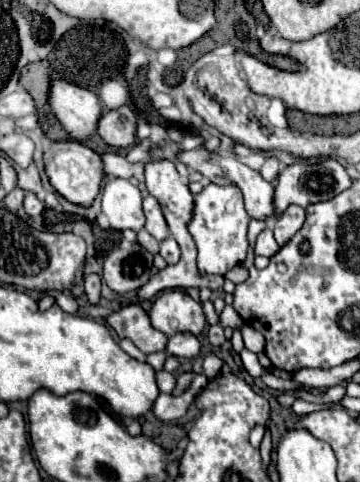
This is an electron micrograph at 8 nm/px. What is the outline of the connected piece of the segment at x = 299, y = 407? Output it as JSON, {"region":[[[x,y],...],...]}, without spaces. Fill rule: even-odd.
{"region":[[[297,400],[293,404],[295,414],[309,414],[309,412],[315,412],[315,410],[321,410],[321,408],[331,408],[331,404],[309,404],[305,400]]]}

